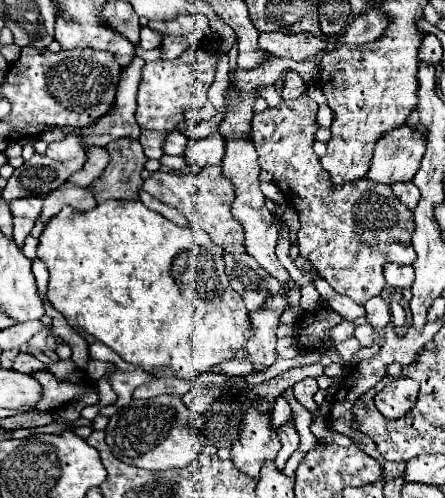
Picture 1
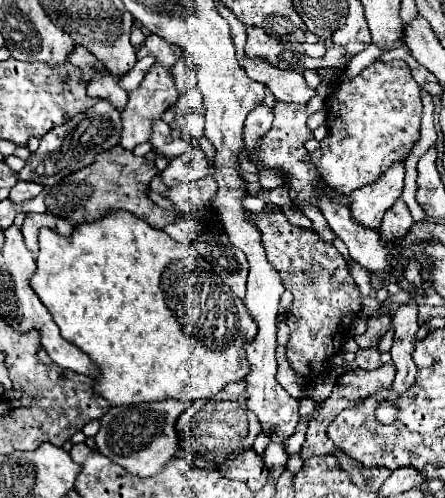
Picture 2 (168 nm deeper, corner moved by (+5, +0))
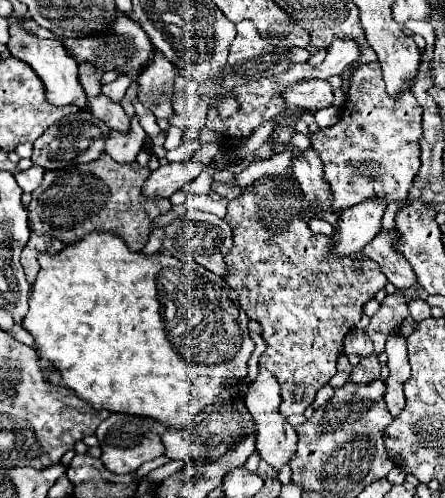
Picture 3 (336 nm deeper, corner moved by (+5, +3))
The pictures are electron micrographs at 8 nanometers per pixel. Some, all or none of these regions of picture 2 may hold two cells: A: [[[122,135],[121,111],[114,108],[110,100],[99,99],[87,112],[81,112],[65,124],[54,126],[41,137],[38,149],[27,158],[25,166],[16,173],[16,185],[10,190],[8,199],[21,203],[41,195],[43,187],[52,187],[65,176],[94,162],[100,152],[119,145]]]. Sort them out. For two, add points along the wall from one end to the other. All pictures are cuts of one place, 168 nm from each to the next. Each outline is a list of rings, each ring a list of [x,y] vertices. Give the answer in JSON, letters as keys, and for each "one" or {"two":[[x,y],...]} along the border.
{"A":{"two":[[17,180],[29,180],[43,186]]}}

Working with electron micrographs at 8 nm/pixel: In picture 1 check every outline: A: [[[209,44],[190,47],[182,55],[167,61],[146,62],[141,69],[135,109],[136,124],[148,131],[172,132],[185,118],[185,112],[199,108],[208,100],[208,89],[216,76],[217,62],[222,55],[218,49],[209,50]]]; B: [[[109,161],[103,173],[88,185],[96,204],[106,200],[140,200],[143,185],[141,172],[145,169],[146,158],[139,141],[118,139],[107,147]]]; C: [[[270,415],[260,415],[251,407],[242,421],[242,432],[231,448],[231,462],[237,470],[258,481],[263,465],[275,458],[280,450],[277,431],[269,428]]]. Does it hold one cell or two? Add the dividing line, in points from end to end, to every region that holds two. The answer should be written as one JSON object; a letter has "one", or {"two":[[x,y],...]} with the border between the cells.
{"A":"one","B":"one","C":"one"}

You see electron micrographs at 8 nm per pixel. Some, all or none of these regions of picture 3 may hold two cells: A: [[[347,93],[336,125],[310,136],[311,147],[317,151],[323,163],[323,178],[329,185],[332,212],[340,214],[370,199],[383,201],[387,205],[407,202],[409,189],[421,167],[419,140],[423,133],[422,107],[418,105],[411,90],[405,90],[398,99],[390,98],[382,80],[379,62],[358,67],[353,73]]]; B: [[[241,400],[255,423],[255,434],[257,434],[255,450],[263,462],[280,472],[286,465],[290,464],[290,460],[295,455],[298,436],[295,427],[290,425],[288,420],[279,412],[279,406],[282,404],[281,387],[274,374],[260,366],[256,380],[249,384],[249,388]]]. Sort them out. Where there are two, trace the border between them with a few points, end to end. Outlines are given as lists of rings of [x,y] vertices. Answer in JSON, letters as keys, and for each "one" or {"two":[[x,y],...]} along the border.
{"A":"one","B":"one"}

